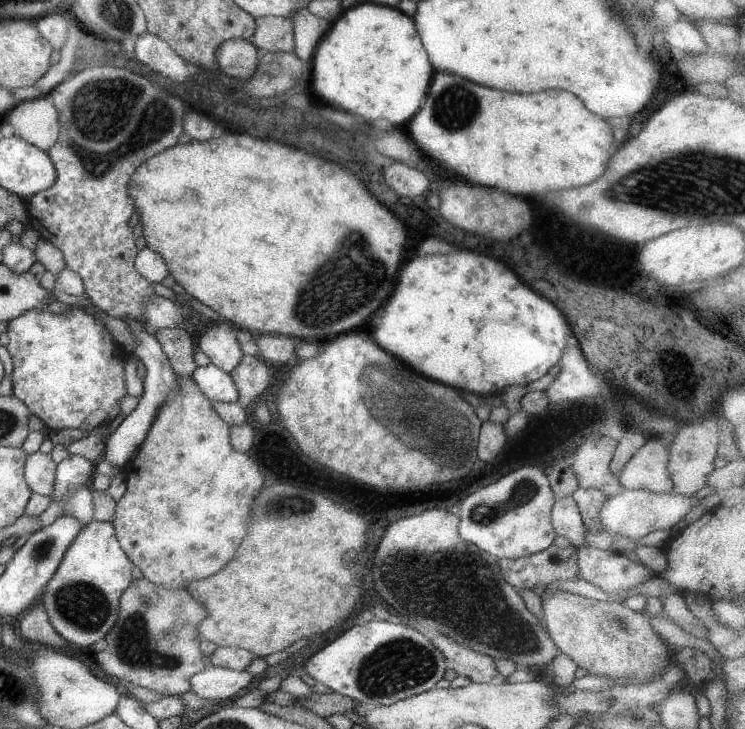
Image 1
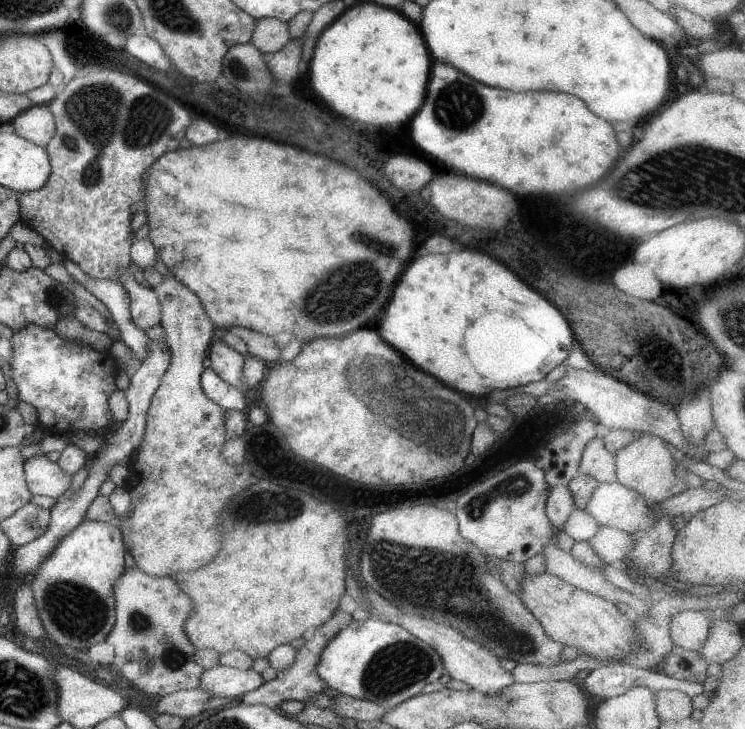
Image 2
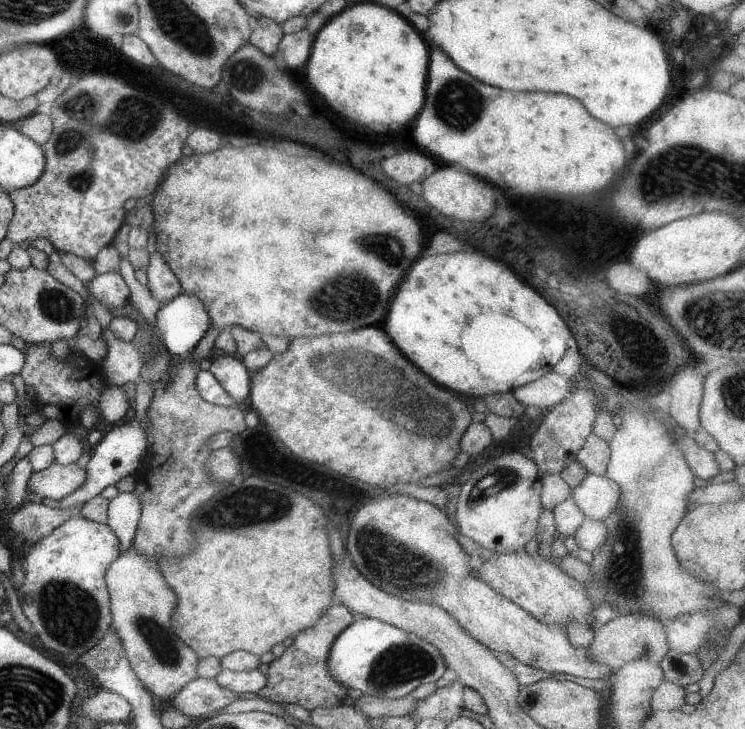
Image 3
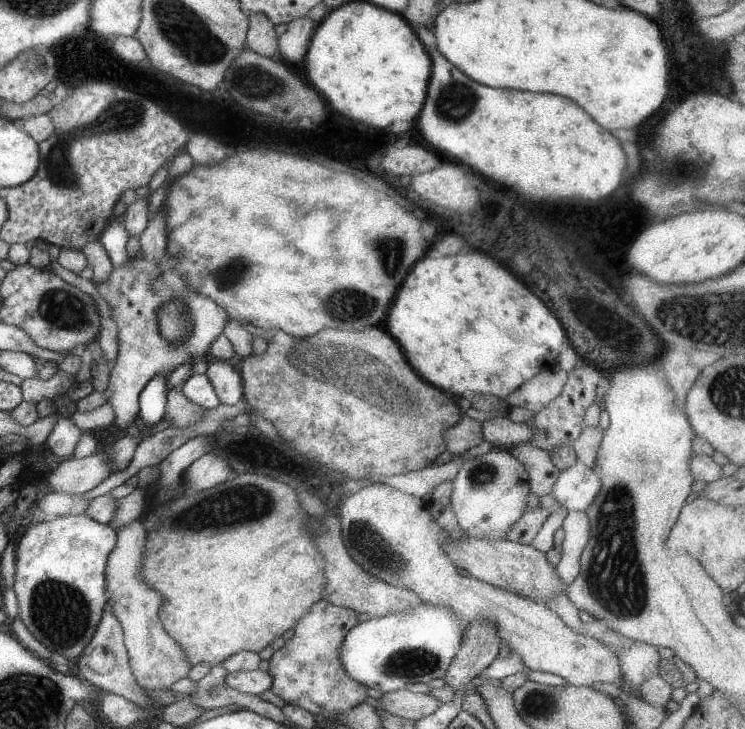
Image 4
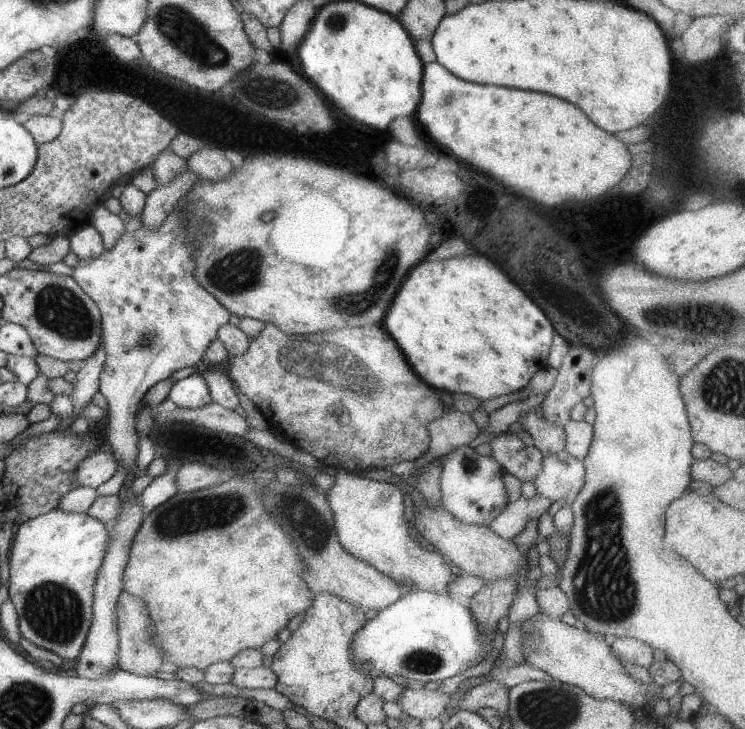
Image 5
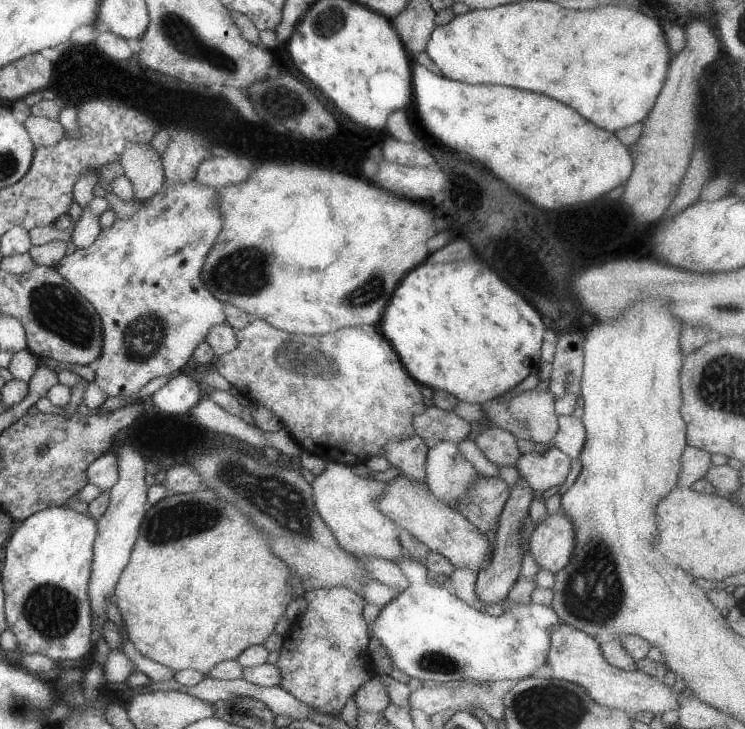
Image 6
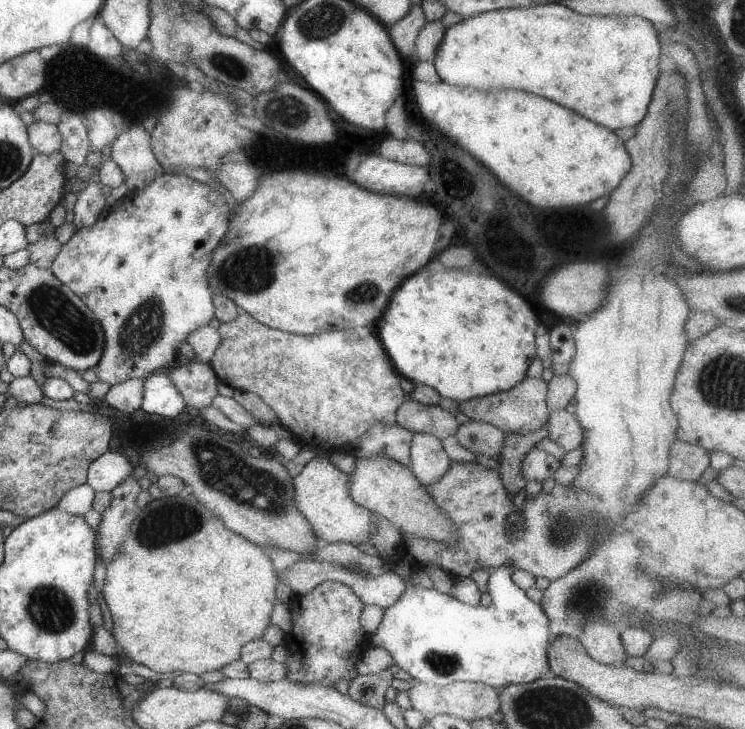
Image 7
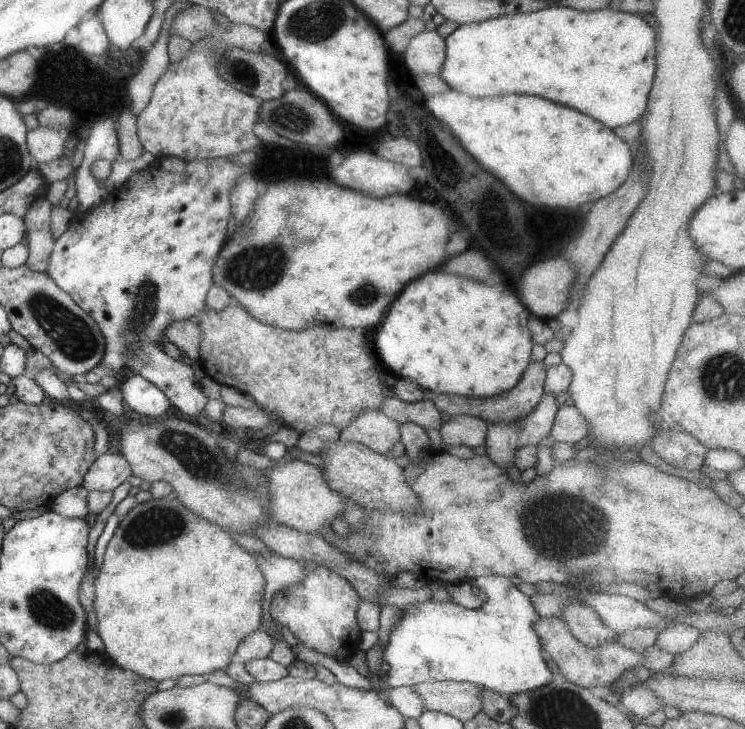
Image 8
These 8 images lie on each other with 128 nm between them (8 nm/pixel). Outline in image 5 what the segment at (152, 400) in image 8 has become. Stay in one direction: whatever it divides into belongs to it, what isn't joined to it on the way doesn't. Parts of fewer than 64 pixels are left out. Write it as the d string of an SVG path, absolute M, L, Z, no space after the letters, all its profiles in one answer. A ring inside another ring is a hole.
M196 373L176 381L166 398L176 406L186 409L201 408L212 403L206 380Z

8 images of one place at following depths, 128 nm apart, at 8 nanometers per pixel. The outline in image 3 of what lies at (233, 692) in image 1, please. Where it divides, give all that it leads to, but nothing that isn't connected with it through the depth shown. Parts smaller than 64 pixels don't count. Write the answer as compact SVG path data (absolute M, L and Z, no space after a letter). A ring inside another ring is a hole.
M256 668L252 671L222 670L215 679L220 686L228 688L235 694L256 694L267 684L267 674L264 668Z

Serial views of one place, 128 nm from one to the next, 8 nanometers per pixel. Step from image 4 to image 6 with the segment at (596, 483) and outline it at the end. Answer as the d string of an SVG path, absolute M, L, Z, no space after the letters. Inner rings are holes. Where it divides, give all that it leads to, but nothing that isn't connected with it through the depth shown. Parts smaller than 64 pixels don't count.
M551 445L542 454L524 451L515 468L534 492L544 494L546 490L560 487L565 482L572 468L572 460Z

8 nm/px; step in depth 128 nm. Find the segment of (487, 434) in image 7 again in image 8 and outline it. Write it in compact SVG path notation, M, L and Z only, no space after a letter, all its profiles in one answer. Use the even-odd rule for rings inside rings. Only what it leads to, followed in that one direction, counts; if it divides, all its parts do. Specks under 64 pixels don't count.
M456 415L443 422L439 430L443 444L466 445L475 449L485 444L488 425L486 421L473 416Z

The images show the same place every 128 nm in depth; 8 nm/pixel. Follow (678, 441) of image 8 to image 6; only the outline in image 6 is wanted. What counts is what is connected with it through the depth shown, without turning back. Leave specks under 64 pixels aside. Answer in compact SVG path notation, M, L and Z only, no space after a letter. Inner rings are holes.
M686 446L680 456L680 473L677 486L691 487L696 481L705 478L712 466L711 455L704 450Z

